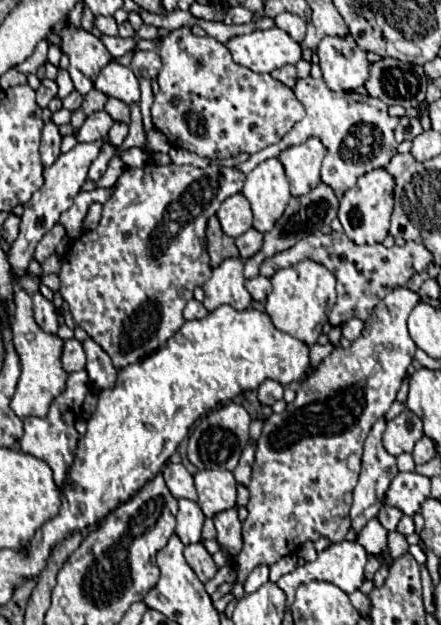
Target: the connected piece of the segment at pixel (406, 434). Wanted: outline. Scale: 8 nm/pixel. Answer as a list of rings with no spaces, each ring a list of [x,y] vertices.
[[[404,410],[392,422],[386,424],[386,430],[384,430],[384,448],[392,456],[398,456],[402,452],[412,452],[414,444],[422,436],[424,436],[422,420],[414,412]]]

